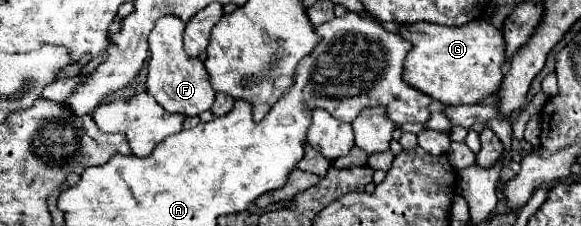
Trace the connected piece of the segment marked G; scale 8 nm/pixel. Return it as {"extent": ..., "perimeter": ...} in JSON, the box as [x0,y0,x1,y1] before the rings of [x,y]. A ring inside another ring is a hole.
{"extent":[399,18,505,106],"perimeter":[[[483,18],[471,20],[461,28],[445,28],[431,22],[403,24],[399,34],[411,42],[411,50],[405,58],[403,80],[445,106],[475,104],[493,94],[503,80],[501,66],[505,62],[505,40],[501,30]]]}

